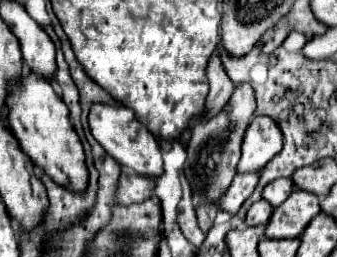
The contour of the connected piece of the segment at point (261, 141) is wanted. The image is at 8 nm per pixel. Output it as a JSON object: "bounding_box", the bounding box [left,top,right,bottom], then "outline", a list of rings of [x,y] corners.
{"bounding_box":[238,116,282,172],"outline":[[[266,116],[254,118],[242,142],[238,172],[256,172],[264,168],[266,162],[278,154],[278,150],[282,150],[282,132],[274,126],[274,120]]]}

